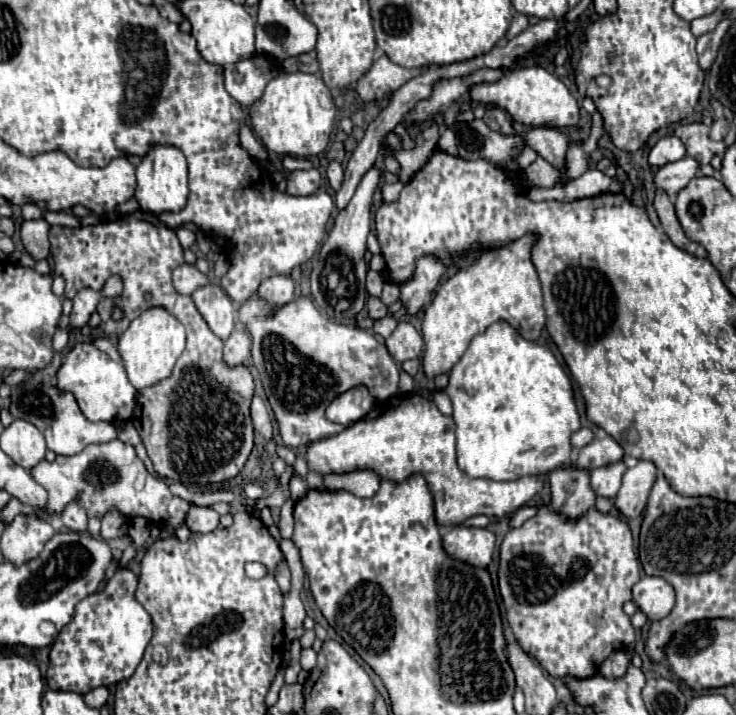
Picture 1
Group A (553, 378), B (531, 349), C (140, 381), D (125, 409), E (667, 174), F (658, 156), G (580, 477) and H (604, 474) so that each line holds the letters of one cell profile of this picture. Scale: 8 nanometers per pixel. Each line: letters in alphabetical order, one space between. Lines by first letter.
A B
C
D
E
F
G
H

